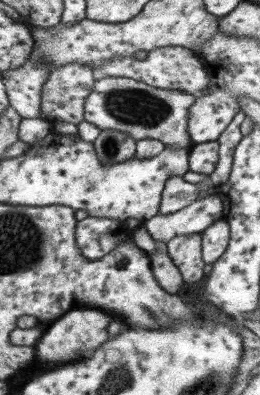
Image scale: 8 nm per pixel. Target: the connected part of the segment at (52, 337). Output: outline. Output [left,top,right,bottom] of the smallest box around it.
[36,305,114,364]

